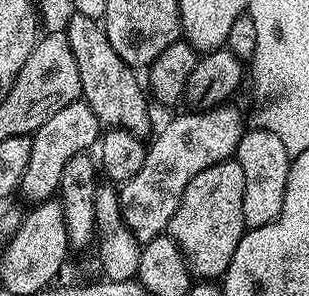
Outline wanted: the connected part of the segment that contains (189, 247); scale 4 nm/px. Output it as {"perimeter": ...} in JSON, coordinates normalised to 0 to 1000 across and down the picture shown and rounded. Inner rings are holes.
{"perimeter":[[[764,537],[715,544],[634,591],[621,618],[595,645],[583,672],[583,699],[550,743],[544,797],[583,834],[615,895],[615,919],[641,943],[706,943],[722,932],[751,889],[751,861],[777,821],[786,787],[799,777],[790,753],[790,578],[777,578],[777,551]]]}

